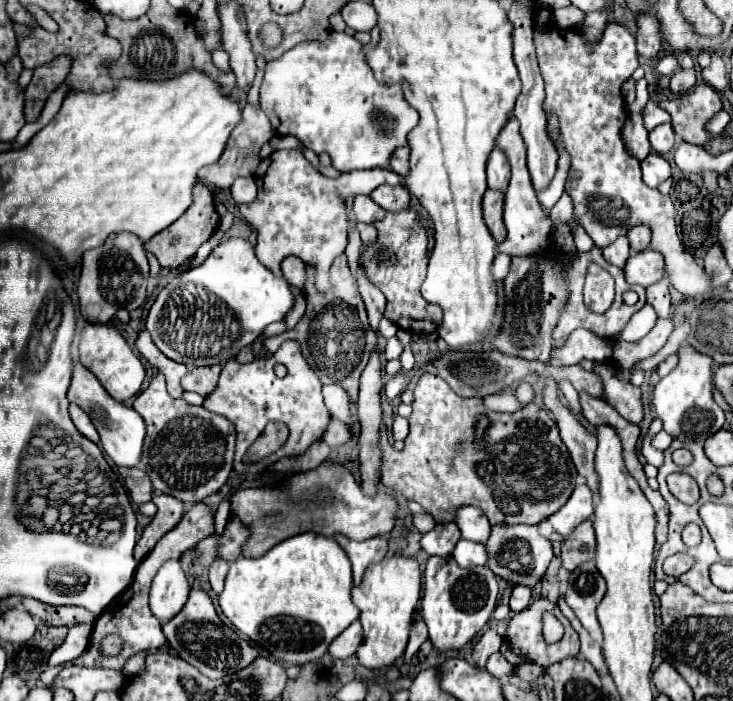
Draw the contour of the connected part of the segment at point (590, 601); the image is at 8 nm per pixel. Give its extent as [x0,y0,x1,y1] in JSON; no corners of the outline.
[564,561,606,635]

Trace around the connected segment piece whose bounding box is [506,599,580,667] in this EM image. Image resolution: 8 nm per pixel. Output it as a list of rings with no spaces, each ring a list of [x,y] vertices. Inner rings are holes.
[[[536,599],[528,609],[524,609],[524,611],[520,611],[519,613],[514,613],[512,619],[510,619],[510,625],[508,625],[508,629],[506,629],[506,637],[508,637],[508,641],[510,641],[512,647],[520,649],[526,657],[530,657],[534,663],[544,665],[544,667],[554,665],[554,663],[566,659],[566,657],[576,657],[578,651],[580,651],[578,633],[572,629],[570,621],[560,613],[558,605],[552,605],[552,603],[548,603],[546,599]],[[546,611],[554,613],[556,619],[564,625],[564,637],[562,637],[556,645],[548,645],[548,643],[544,641],[544,633],[542,633],[542,615],[544,615]]]

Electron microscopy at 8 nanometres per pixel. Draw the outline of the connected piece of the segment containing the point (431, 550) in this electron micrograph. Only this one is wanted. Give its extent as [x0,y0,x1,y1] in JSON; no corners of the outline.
[420,523,460,555]

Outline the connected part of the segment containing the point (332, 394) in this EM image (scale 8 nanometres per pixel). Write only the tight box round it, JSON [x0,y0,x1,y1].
[322,385,352,419]

